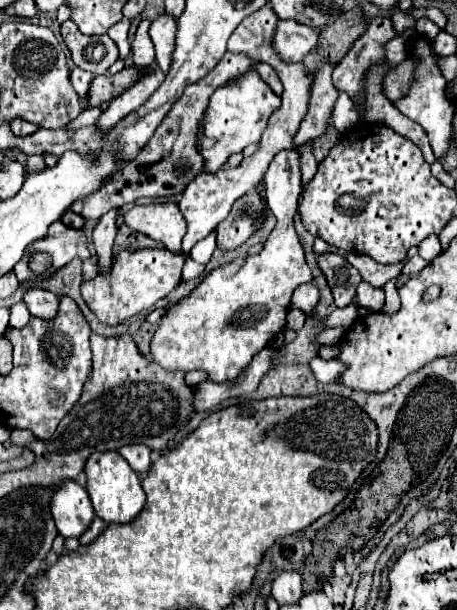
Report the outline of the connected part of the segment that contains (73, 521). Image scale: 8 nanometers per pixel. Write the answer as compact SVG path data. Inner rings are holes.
M65 480L53 488L53 498L49 504L53 522L65 538L79 538L95 518L87 490L75 480Z

